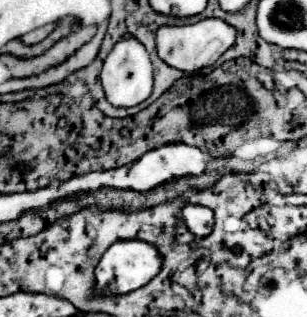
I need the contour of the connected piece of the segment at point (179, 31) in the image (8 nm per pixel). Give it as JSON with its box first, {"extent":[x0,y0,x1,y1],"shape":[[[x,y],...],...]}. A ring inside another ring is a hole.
{"extent":[157,18,235,72],"shape":[[[207,18],[201,20],[197,24],[189,24],[189,26],[163,26],[157,30],[157,54],[159,58],[181,70],[181,72],[195,72],[199,68],[205,66],[213,66],[219,56],[235,42],[235,28],[231,28],[229,24],[225,24],[219,18]]]}

